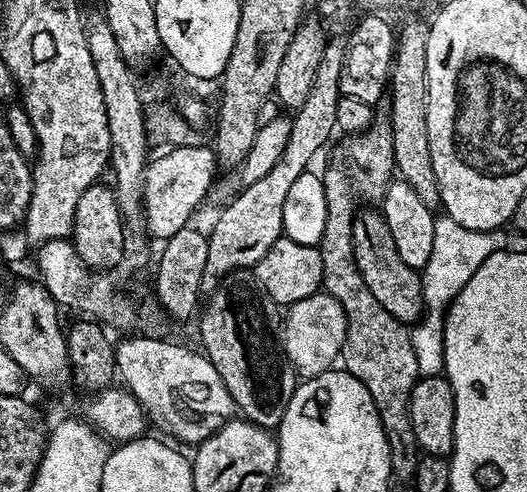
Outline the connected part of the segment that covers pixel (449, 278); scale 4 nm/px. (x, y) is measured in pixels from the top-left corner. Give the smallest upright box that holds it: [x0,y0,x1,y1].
[409,215,508,377]

